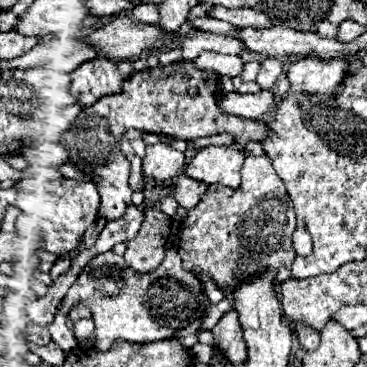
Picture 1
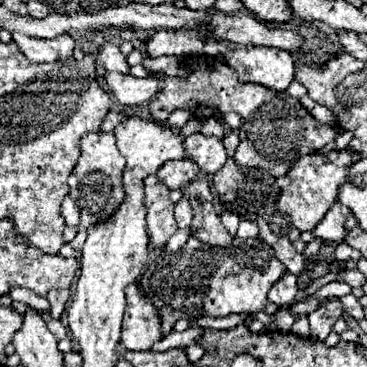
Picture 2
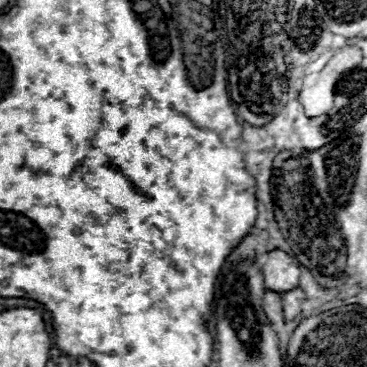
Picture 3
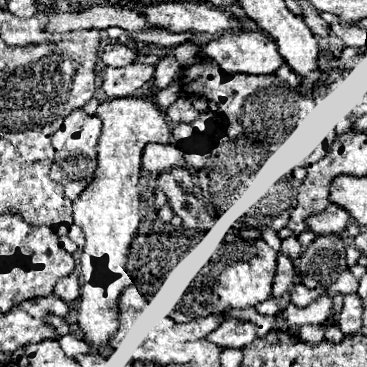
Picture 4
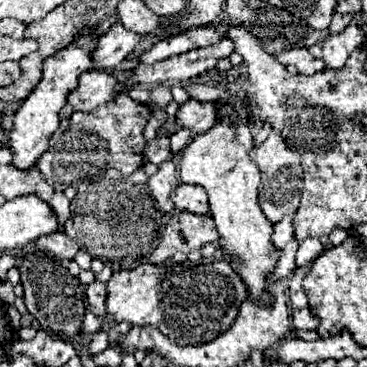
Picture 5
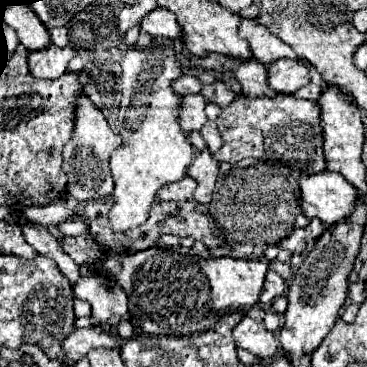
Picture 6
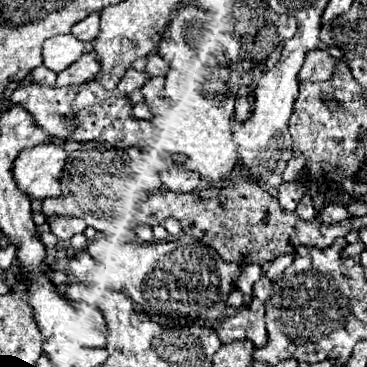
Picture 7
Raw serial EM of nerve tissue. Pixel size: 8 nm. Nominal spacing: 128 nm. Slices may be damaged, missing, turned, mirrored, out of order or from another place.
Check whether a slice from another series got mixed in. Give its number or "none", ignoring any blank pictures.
3

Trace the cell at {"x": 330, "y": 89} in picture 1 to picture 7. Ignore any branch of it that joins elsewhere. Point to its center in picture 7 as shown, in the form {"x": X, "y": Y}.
{"x": 339, "y": 2}

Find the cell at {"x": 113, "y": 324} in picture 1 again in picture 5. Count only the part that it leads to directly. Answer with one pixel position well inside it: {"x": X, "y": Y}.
{"x": 191, "y": 305}

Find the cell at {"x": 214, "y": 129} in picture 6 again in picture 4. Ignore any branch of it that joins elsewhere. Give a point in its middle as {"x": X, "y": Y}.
{"x": 182, "y": 111}

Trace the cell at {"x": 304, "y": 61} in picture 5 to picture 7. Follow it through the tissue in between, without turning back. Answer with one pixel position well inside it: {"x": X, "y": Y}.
{"x": 317, "y": 66}

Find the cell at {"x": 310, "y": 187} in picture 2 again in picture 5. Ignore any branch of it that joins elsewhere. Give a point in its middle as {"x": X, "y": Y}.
{"x": 1, "y": 178}

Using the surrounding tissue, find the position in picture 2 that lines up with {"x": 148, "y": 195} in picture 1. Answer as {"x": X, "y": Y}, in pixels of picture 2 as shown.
{"x": 215, "y": 179}

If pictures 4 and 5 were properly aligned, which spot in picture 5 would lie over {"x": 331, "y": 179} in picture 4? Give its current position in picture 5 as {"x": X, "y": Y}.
{"x": 42, "y": 206}

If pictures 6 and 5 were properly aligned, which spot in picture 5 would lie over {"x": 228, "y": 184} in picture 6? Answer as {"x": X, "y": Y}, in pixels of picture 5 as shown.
{"x": 142, "y": 196}

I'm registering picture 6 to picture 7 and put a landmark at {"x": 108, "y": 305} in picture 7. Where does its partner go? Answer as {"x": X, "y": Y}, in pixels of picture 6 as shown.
{"x": 242, "y": 316}

